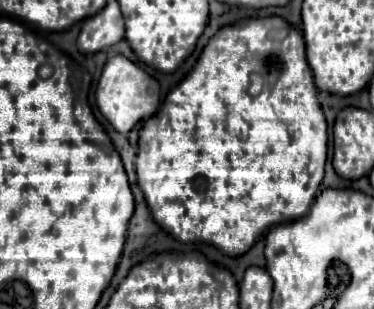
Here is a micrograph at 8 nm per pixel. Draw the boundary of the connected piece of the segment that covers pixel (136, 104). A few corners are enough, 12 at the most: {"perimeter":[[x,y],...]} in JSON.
{"perimeter":[[126,56],[102,70],[96,102],[120,134],[156,114],[160,86]]}

